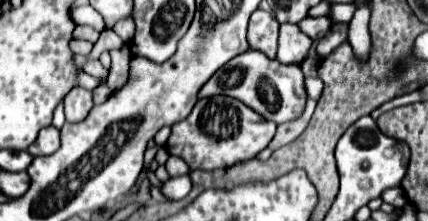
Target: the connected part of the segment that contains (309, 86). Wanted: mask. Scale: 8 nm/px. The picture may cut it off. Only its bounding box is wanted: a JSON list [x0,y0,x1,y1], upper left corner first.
[304,78,322,98]

